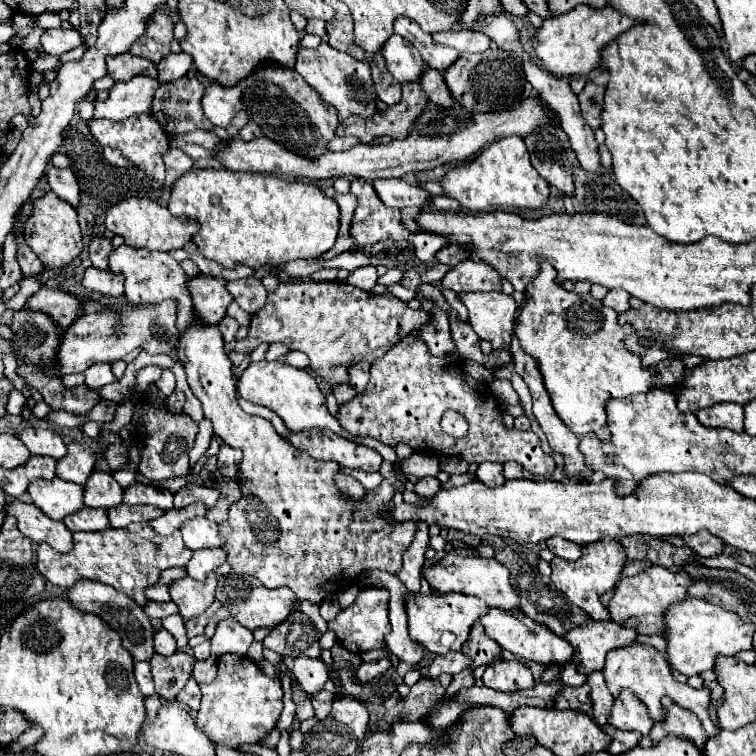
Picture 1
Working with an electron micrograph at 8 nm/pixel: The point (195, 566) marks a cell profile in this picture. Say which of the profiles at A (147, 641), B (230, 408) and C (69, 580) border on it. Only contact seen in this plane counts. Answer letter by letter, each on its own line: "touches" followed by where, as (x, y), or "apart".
A: apart
B: touches (225, 553)
C: touches (190, 559)

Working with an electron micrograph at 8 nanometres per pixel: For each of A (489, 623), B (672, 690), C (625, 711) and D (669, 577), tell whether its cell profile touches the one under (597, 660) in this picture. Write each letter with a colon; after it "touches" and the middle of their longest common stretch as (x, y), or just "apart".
A: touches (572, 648)
B: touches (616, 649)
C: apart
D: touches (619, 623)

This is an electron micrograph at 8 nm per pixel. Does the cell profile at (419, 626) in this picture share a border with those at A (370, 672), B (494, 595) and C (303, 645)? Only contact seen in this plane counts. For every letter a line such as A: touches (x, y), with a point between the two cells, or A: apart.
A: apart
B: touches (468, 595)
C: apart

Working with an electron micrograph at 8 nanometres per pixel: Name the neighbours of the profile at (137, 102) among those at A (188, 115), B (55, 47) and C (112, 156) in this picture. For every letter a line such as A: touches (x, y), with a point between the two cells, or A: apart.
A: touches (153, 96)
B: apart
C: apart

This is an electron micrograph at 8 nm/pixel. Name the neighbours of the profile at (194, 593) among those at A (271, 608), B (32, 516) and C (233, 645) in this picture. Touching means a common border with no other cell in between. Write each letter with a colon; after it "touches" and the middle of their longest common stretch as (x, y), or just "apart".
A: touches (216, 587)
B: apart
C: apart

